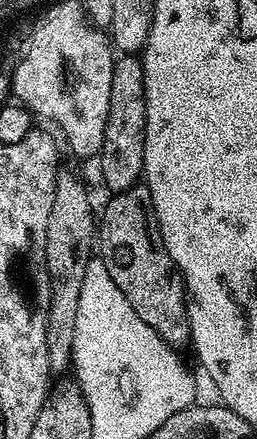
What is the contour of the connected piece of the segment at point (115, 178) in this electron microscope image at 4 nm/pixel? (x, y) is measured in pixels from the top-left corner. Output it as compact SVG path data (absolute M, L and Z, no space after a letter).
M120 54L113 64L109 116L106 120L104 147L100 149L100 174L109 191L128 190L141 181L144 172L144 137L146 136L146 92L144 63L135 54Z

